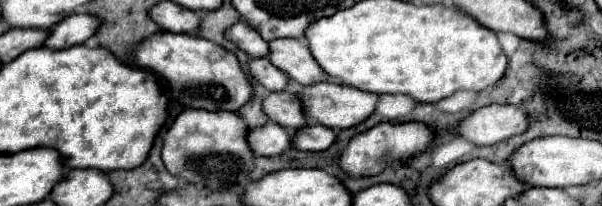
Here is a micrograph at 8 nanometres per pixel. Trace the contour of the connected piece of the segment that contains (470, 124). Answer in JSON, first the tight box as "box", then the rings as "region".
{"box":[458,104,530,146],"region":[[[490,104],[474,114],[470,114],[460,126],[458,132],[466,140],[488,146],[508,140],[516,134],[522,134],[530,124],[530,116],[520,106],[504,106],[504,104]]]}

